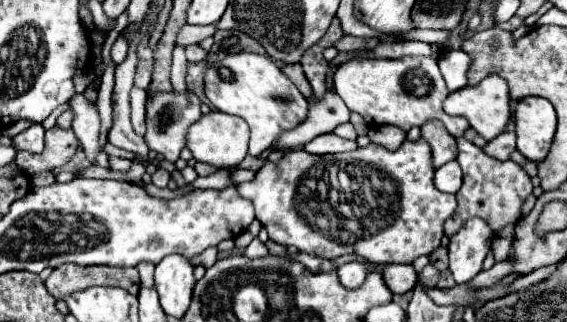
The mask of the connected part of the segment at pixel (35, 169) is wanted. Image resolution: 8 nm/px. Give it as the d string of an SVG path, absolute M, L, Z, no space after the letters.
M54 126L46 132L44 152L42 154L18 152L16 164L18 168L22 168L22 172L32 176L30 178L32 186L50 186L54 182L54 174L50 170L56 170L62 164L66 164L76 152L76 146L78 146L78 138L74 136L72 130L62 130Z

